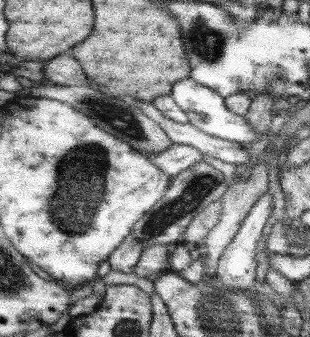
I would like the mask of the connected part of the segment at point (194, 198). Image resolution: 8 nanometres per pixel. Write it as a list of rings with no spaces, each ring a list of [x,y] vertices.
[[[202,160],[176,173],[169,179],[168,188],[138,221],[132,226],[129,234],[134,237],[142,249],[152,245],[177,244],[185,232],[188,222],[198,214],[207,204],[219,200],[228,188],[222,173],[205,164]]]

